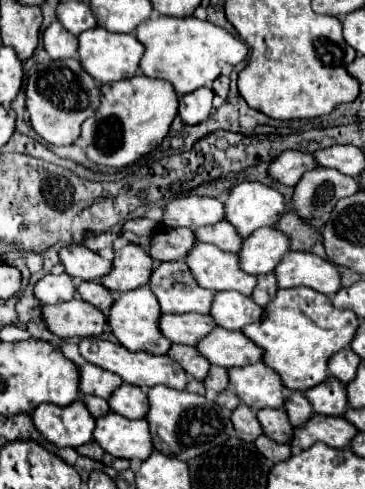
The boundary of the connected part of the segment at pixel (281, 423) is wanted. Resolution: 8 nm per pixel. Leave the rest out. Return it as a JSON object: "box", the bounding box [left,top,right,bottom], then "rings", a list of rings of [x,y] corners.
{"box":[257,408,295,444],"rings":[[[261,408],[257,412],[257,418],[263,426],[263,434],[273,438],[279,444],[289,444],[293,440],[295,426],[287,420],[285,408]]]}

